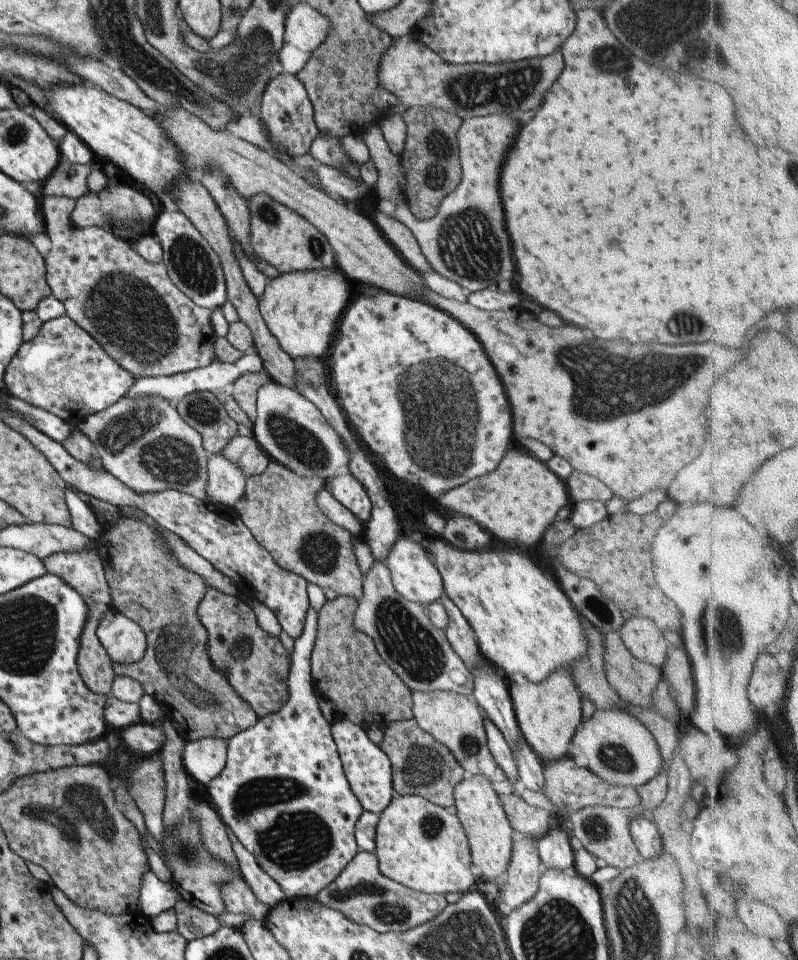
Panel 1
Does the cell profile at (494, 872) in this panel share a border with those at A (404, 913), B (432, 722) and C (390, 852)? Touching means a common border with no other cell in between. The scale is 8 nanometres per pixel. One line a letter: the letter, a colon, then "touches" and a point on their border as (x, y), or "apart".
A: apart
B: touches (482, 775)
C: touches (465, 836)

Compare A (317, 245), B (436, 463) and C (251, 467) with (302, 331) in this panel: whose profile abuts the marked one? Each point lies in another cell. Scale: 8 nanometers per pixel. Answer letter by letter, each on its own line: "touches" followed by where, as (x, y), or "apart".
A: touches (307, 268)
B: touches (343, 309)
C: apart

